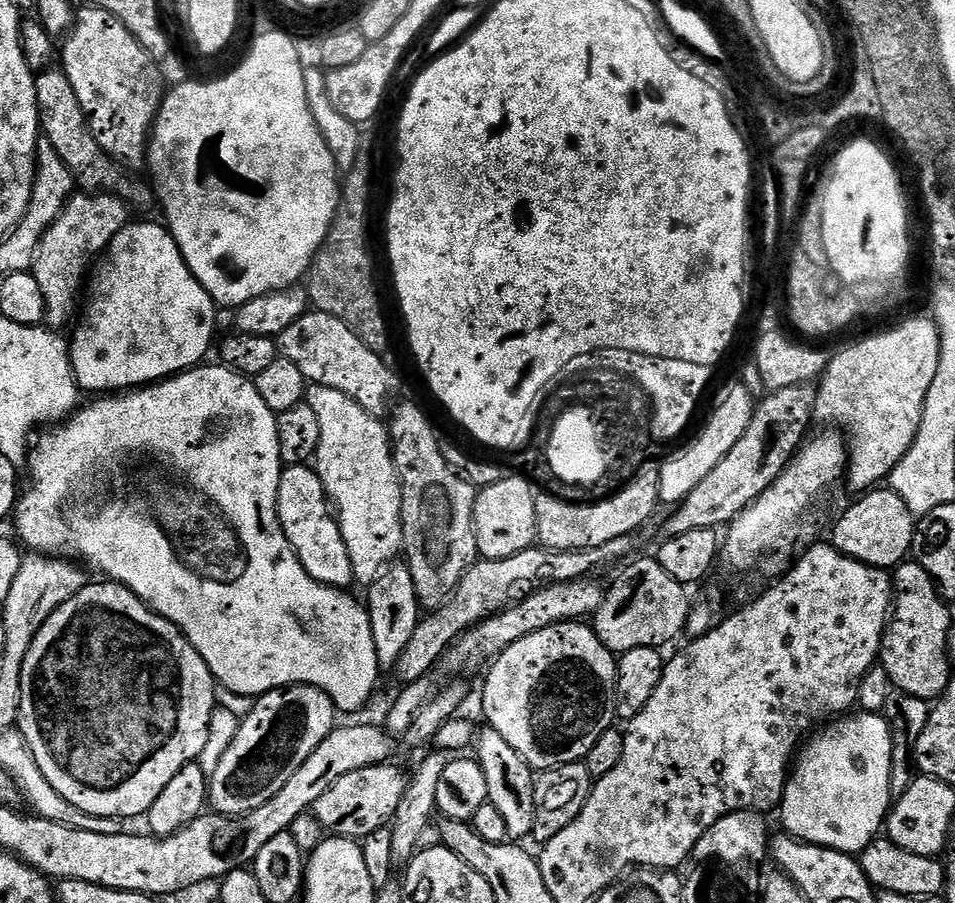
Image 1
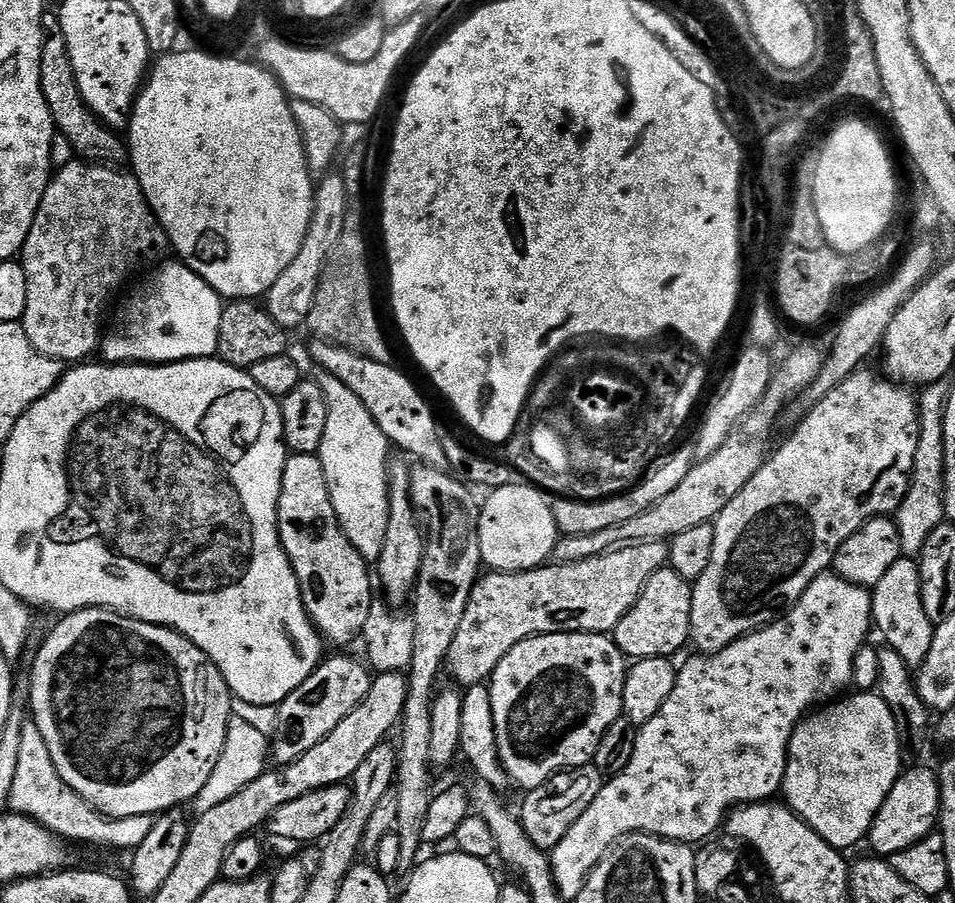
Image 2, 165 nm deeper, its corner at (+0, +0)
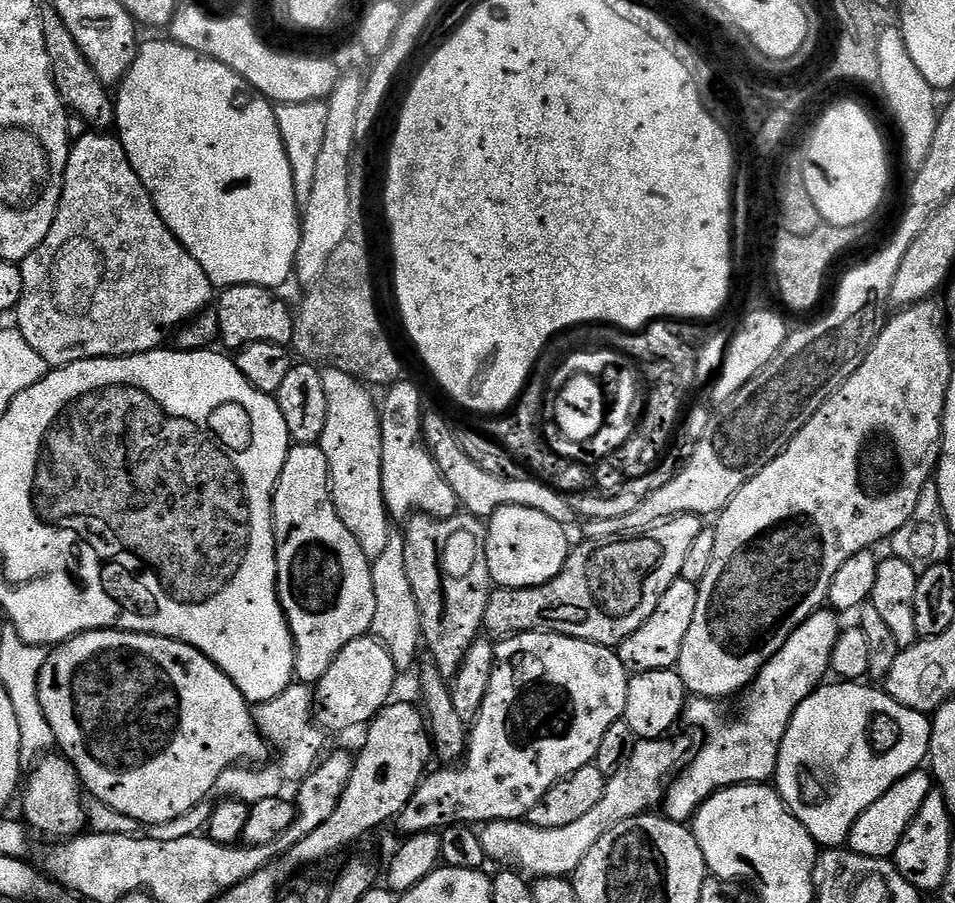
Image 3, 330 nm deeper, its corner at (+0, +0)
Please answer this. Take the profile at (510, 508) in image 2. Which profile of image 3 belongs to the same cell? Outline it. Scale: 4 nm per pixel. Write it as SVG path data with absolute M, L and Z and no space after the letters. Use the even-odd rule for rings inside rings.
M502 506L493 516L487 517L486 562L490 566L492 582L496 588L533 588L550 582L566 562L570 551L565 525L554 522L554 518L546 518L542 510L530 510L526 506Z

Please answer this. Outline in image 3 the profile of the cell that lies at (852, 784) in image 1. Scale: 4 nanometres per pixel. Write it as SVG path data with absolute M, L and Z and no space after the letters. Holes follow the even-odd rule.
M825 682L820 685L816 691L812 692L798 706L798 710L794 710L794 714L788 723L786 734L782 738L782 746L778 754L778 766L774 777L774 787L784 800L784 805L792 811L798 818L798 822L802 822L802 826L806 826L806 830L816 840L817 845L823 846L825 849L839 848L845 843L852 829L852 824L856 819L866 811L870 806L874 806L874 802L878 802L878 798L882 798L882 794L886 794L886 790L890 790L890 786L894 786L894 782L898 782L902 778L906 778L906 774L914 771L914 764L910 757L904 753L904 720L902 709L898 702L894 702L894 698L890 698L887 692L879 687L867 688L864 682Z

